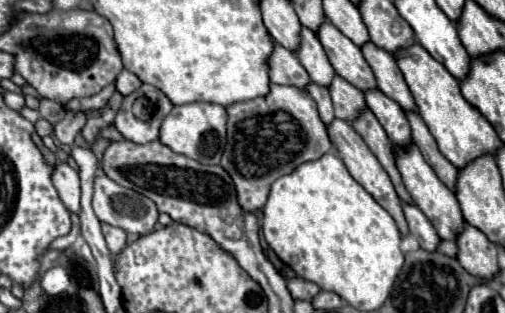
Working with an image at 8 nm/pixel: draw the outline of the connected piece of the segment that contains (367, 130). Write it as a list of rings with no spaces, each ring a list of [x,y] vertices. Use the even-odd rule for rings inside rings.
[[[367,109],[357,121],[353,121],[353,127],[355,131],[363,137],[363,141],[367,143],[367,147],[373,151],[373,155],[379,159],[379,163],[383,165],[383,169],[387,171],[387,175],[391,177],[393,185],[395,185],[395,191],[399,195],[399,199],[403,203],[409,203],[409,205],[415,205],[415,201],[411,199],[411,195],[407,193],[405,185],[403,185],[403,179],[401,179],[401,173],[397,169],[397,155],[391,147],[391,141],[387,137],[387,133],[383,131],[383,127],[379,125],[379,121],[375,119],[375,115]]]

